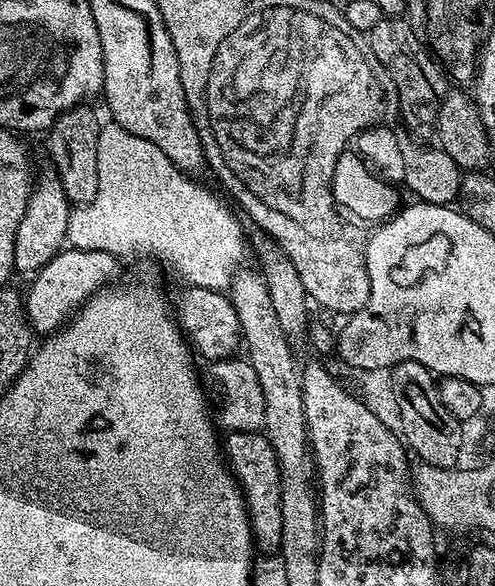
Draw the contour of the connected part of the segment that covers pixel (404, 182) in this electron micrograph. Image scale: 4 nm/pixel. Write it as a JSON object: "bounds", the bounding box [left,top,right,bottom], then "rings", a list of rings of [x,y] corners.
{"bounds":[355,129,463,206],"rings":[[[403,129],[398,131],[393,137],[395,145],[391,146],[386,153],[383,146],[376,145],[373,141],[361,139],[355,145],[358,154],[375,167],[377,165],[376,170],[388,182],[400,185],[402,188],[404,188],[403,186],[407,187],[420,202],[441,206],[452,204],[460,196],[463,178],[461,168],[455,165],[455,161],[447,156],[447,153],[440,147],[419,145],[420,142],[409,135],[407,131]]]}

